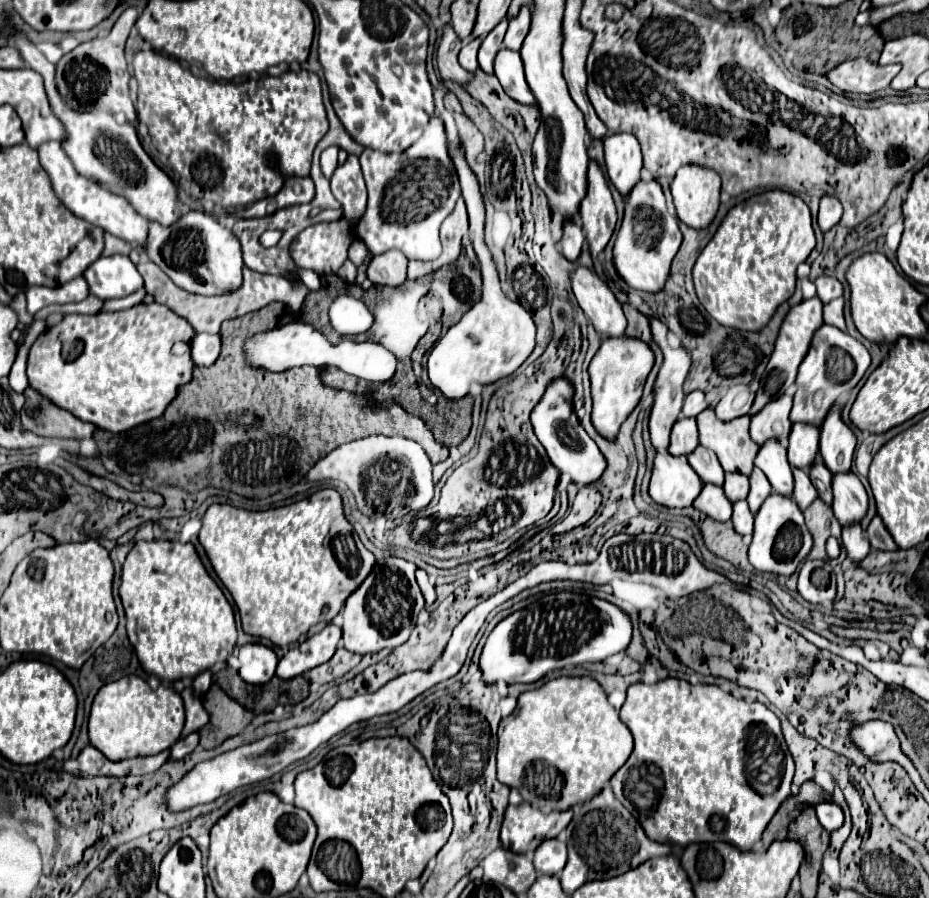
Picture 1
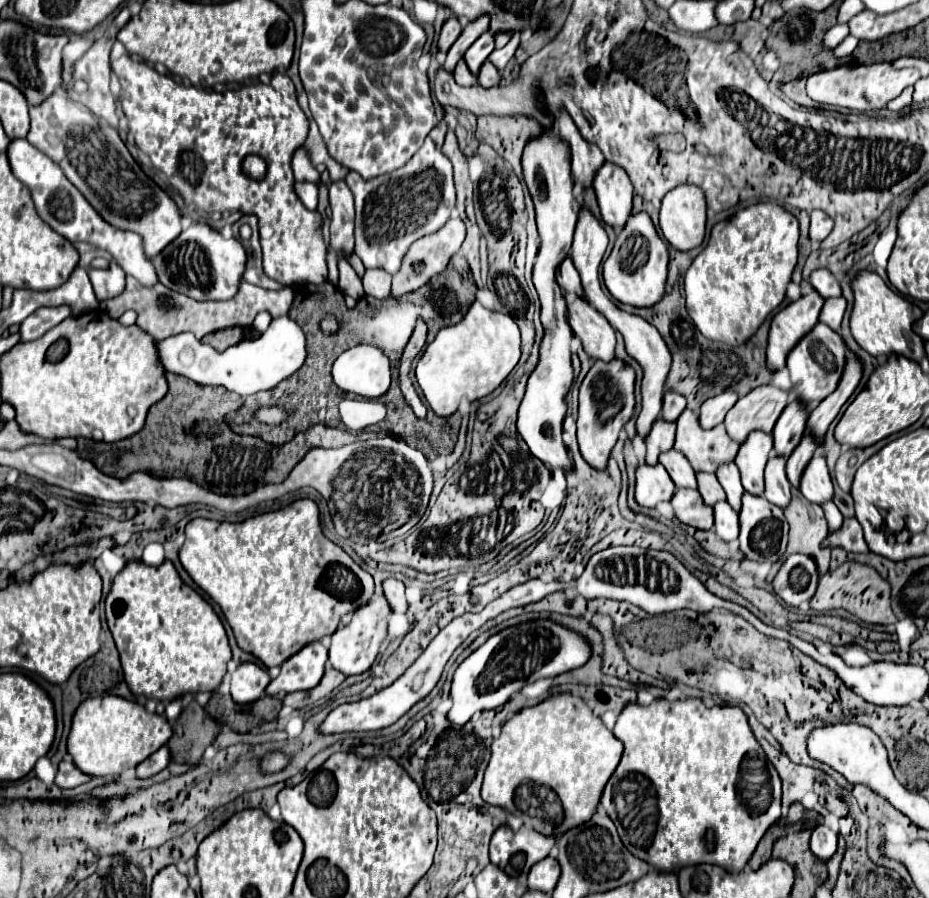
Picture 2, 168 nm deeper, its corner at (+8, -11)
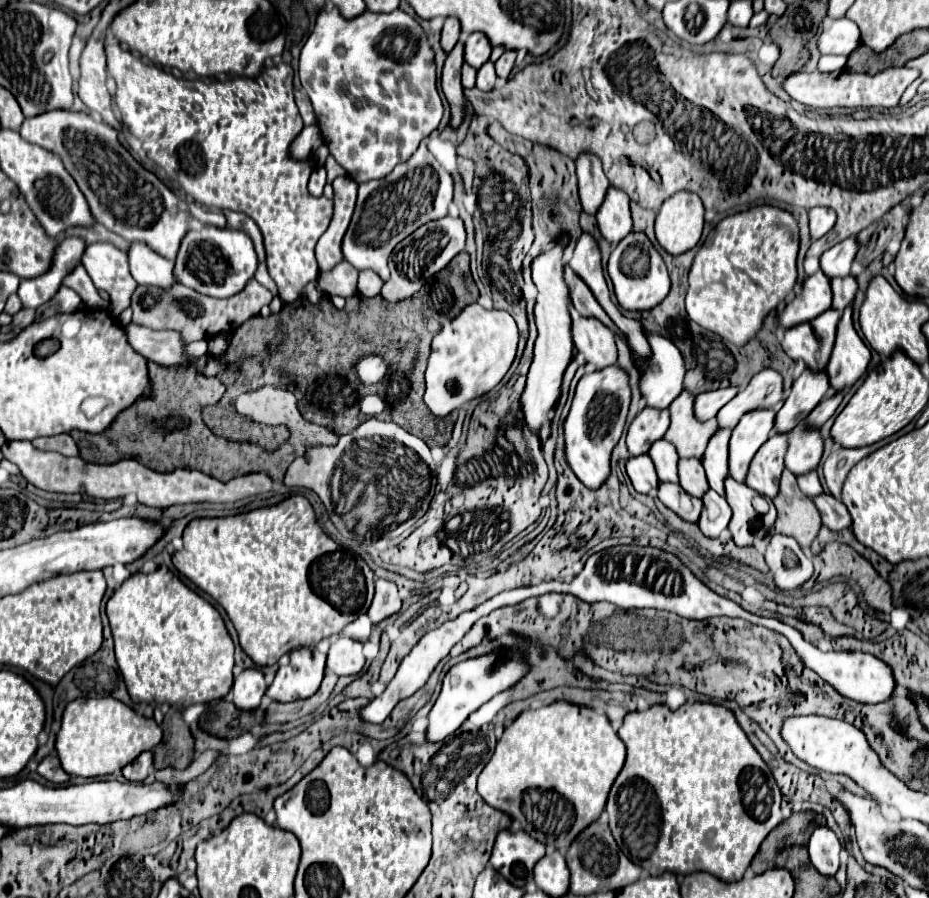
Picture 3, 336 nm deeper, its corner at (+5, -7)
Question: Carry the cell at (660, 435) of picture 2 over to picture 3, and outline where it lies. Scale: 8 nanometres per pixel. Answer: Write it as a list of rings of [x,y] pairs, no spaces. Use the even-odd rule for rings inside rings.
[[[645,407],[629,425],[627,429],[627,449],[629,453],[641,455],[649,451],[649,445],[665,435],[669,427],[669,411],[667,409],[653,409]]]

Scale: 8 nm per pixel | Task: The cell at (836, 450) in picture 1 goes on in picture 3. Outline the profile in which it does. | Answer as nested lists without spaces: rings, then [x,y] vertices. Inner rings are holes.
[[[847,305],[839,319],[835,347],[827,363],[831,389],[845,389],[853,385],[867,371],[869,359],[871,359],[871,351],[857,335],[853,327],[853,307]]]

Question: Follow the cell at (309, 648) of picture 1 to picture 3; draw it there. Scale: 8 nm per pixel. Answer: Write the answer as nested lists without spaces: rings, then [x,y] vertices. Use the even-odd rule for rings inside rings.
[[[293,651],[289,663],[277,669],[275,679],[267,689],[267,697],[279,703],[291,703],[315,695],[323,679],[325,657],[327,655],[321,651]]]

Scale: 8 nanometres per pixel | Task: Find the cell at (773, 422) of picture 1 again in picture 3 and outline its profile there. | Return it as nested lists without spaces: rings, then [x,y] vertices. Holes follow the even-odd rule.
[[[763,369],[757,375],[751,377],[749,385],[739,391],[719,413],[717,423],[733,429],[741,415],[745,415],[749,409],[759,407],[771,407],[783,397],[783,379],[773,369]]]

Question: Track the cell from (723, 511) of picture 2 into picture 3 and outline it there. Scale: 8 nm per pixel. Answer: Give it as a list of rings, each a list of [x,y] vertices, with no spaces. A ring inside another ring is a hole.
[[[709,489],[701,497],[701,501],[703,501],[703,511],[701,511],[697,525],[705,537],[719,537],[721,531],[727,529],[727,525],[729,525],[731,509],[729,509],[725,497],[713,493],[713,489]]]

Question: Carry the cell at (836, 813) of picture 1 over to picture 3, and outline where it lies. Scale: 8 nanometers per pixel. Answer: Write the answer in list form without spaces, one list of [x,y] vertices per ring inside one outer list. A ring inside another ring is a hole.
[[[817,827],[811,833],[809,845],[809,859],[811,865],[825,877],[833,877],[839,869],[839,851],[841,851],[841,843],[837,839],[837,835],[827,829],[827,827]]]

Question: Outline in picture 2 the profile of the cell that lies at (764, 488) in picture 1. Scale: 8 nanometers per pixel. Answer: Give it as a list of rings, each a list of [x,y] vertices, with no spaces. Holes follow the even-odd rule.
[[[730,463],[730,465],[722,465],[722,469],[718,469],[716,475],[718,475],[718,481],[722,483],[722,487],[726,489],[728,503],[732,505],[734,511],[740,511],[740,509],[742,509],[742,497],[744,497],[746,489],[742,487],[738,467],[736,467],[734,463]]]

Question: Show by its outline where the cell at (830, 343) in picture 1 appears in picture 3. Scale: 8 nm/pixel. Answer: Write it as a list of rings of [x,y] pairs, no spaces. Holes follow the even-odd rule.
[[[827,309],[813,321],[785,329],[781,339],[783,351],[795,361],[805,361],[811,369],[825,369],[829,363],[829,353],[833,351],[839,319],[841,313],[837,309]]]

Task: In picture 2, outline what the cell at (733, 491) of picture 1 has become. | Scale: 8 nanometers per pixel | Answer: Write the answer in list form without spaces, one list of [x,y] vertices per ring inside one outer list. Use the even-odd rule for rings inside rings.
[[[698,473],[698,491],[710,507],[718,501],[726,501],[726,491],[722,489],[718,477],[712,473]]]

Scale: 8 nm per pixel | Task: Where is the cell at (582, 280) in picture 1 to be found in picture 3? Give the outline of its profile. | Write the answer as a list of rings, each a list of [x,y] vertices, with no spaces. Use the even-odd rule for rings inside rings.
[[[581,317],[573,325],[573,343],[579,353],[585,355],[587,363],[595,369],[605,369],[617,363],[615,337],[599,321]]]

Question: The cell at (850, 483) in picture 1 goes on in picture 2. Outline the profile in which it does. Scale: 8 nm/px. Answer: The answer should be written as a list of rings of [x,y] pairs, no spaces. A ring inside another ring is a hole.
[[[820,451],[814,453],[810,465],[806,467],[800,491],[808,501],[812,501],[816,505],[834,501],[834,481],[826,467],[826,459]]]

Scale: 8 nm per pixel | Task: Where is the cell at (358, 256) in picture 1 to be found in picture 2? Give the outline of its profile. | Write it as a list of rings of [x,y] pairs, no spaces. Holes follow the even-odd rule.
[[[340,257],[338,259],[338,269],[340,269],[340,281],[338,281],[338,289],[354,299],[360,299],[364,295],[364,289],[362,289],[362,281],[358,279],[356,271],[350,267],[350,263]]]

